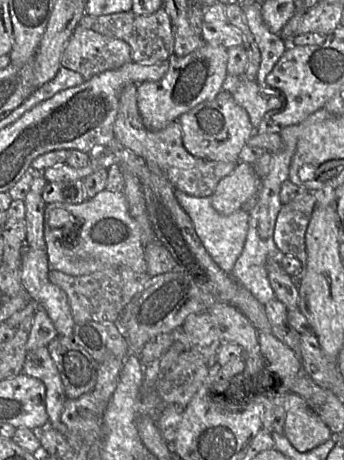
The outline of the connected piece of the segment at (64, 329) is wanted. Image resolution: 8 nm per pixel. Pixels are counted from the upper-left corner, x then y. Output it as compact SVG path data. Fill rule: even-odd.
M25 249L20 279L26 296L47 312L54 323L58 336L70 336L75 322L67 295L49 281L49 270L45 249Z

